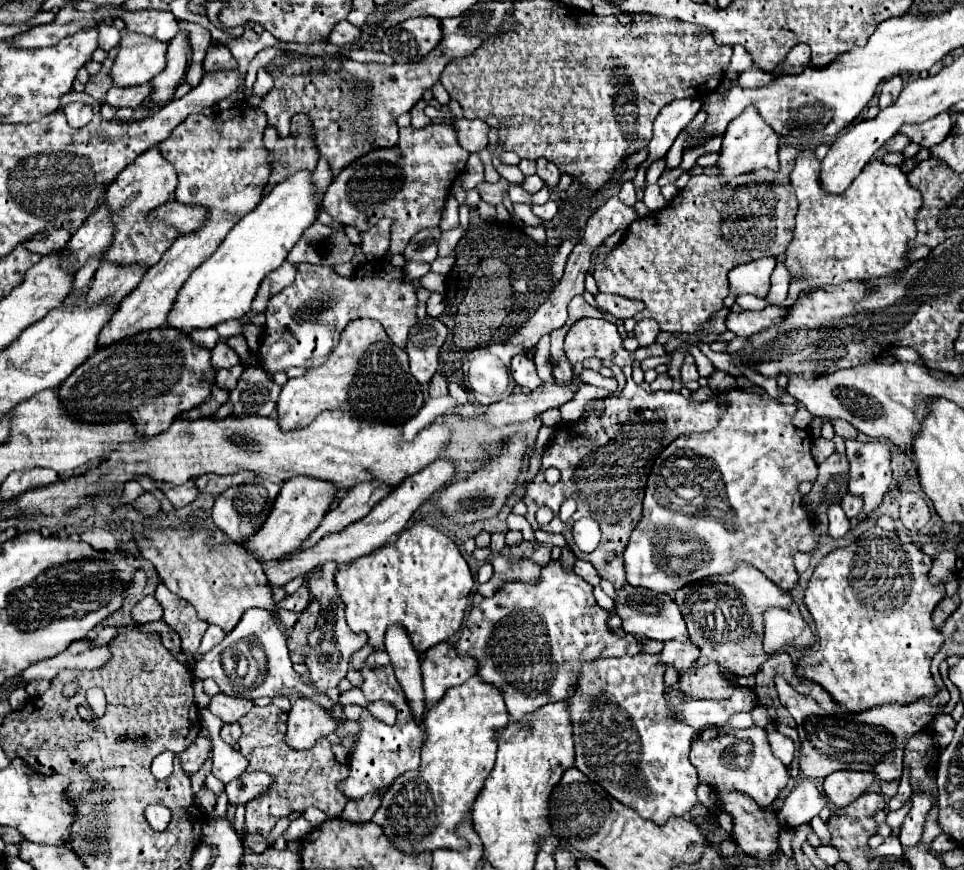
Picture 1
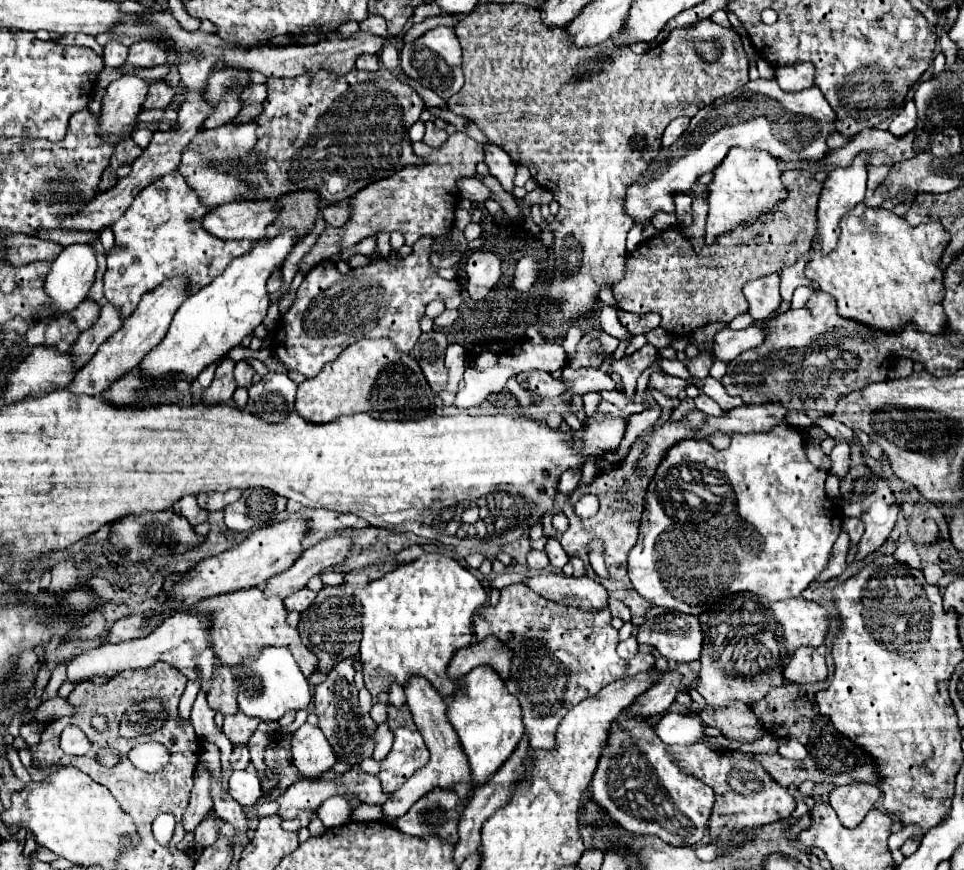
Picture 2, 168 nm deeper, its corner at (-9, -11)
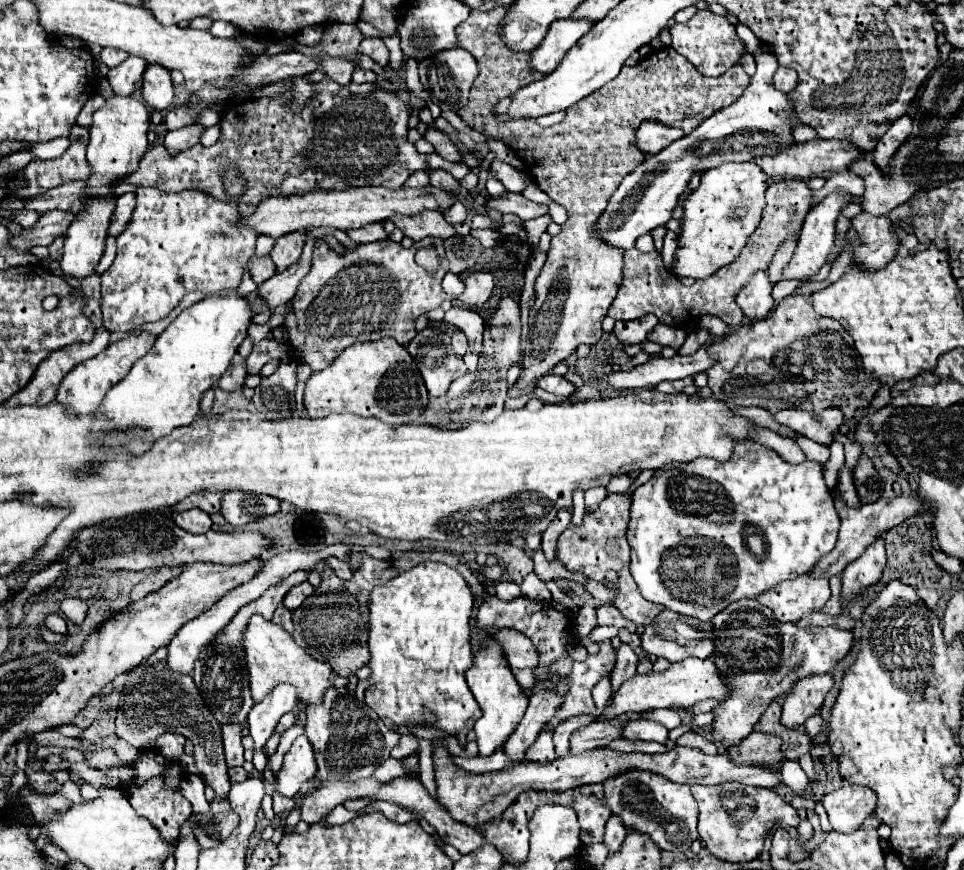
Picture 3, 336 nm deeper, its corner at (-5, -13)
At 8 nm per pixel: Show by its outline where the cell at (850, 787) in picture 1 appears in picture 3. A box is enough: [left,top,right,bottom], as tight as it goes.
[821,783,877,833]

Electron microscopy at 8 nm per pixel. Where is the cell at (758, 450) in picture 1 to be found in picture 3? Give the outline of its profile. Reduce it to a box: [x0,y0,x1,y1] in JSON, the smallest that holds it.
[627,441,839,621]

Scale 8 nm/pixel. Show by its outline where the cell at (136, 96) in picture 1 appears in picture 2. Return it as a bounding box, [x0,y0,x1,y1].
[143,79,175,109]

